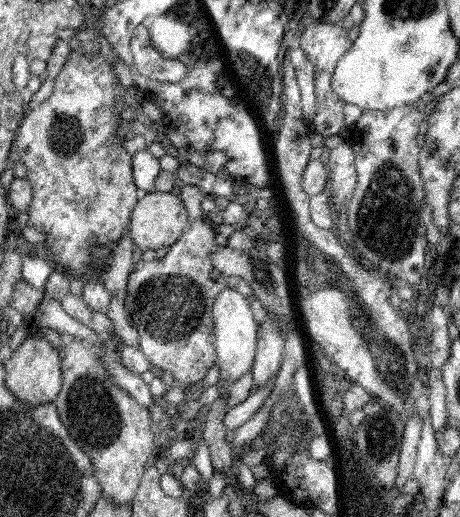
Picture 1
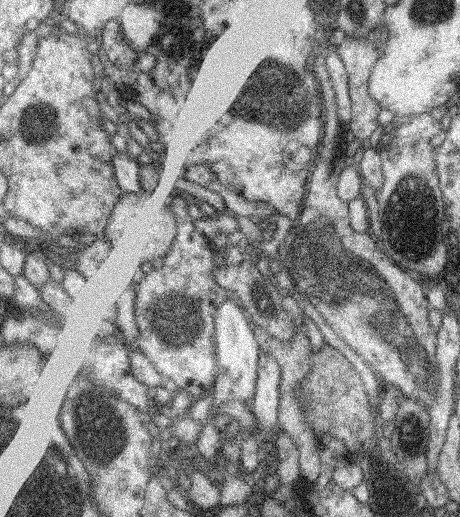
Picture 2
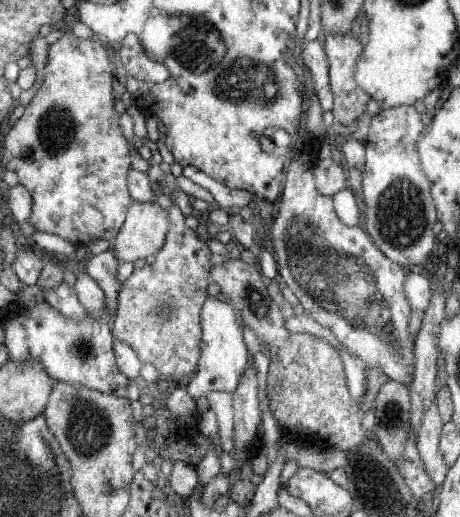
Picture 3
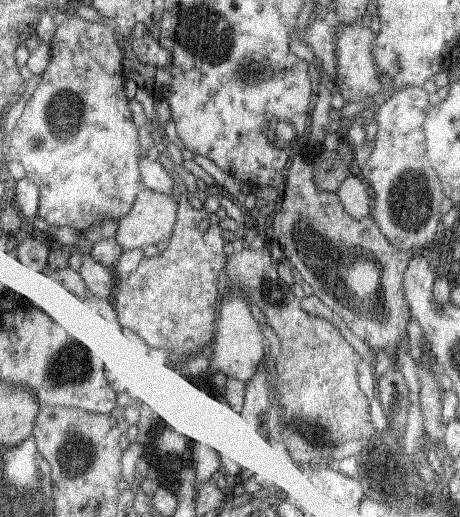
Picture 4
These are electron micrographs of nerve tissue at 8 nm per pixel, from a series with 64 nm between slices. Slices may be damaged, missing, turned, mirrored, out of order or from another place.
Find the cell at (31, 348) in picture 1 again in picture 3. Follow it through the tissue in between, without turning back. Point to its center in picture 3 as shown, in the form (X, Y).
(20, 389)

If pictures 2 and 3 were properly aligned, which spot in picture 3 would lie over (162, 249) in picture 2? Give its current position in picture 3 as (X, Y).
(154, 244)

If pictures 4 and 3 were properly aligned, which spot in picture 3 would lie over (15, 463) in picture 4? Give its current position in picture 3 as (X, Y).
(27, 444)

